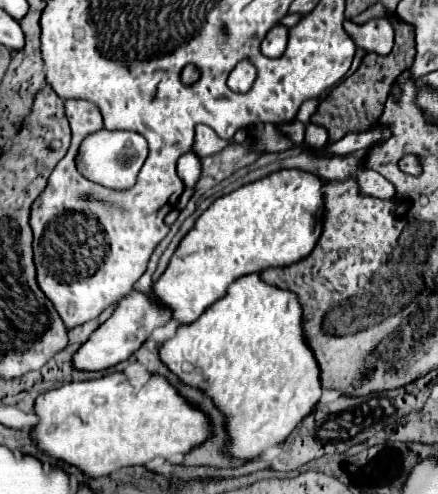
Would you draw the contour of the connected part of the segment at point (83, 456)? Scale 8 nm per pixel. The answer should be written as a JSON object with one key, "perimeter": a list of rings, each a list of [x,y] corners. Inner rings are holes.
{"perimeter":[[[110,372],[102,378],[84,380],[84,382],[70,382],[62,388],[50,390],[36,398],[36,414],[40,418],[32,438],[38,446],[48,452],[50,456],[64,460],[82,468],[88,476],[104,476],[110,474],[114,468],[122,466],[138,466],[146,464],[156,456],[172,458],[176,454],[188,454],[192,448],[204,444],[212,438],[212,422],[210,416],[190,404],[164,376],[150,374],[148,382],[136,390],[124,372]]]}

